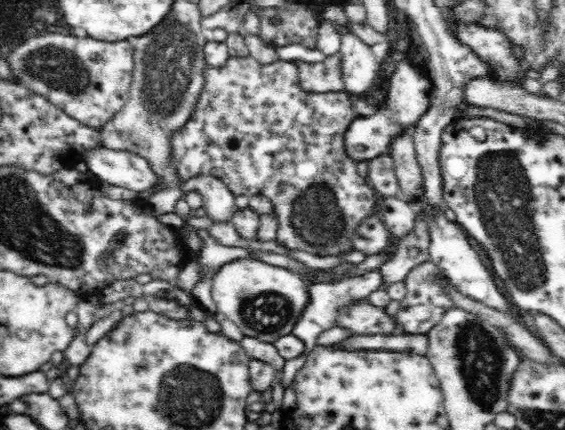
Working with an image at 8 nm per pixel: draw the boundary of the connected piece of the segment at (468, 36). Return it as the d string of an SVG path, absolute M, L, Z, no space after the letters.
M446 18L448 30L466 45L481 61L486 63L491 81L500 83L523 83L529 69L522 58L515 56L512 43L503 32L494 27L480 26L478 23L463 22Z

